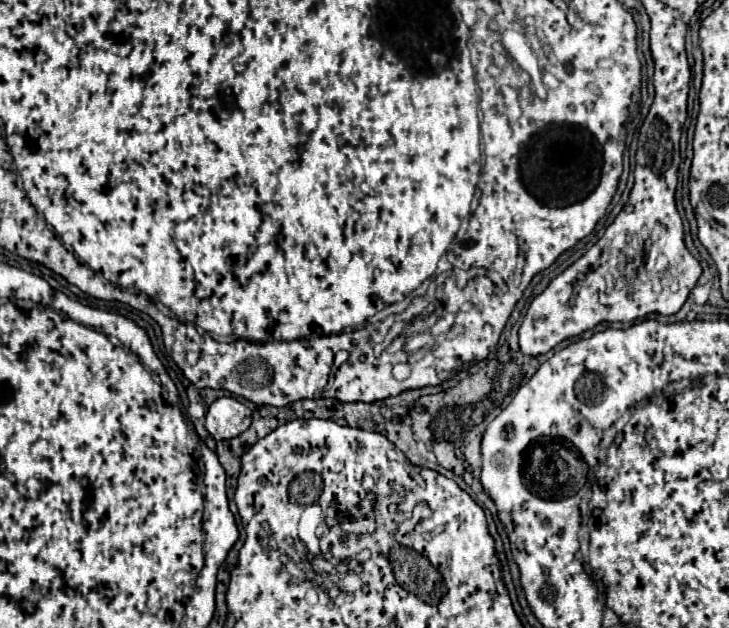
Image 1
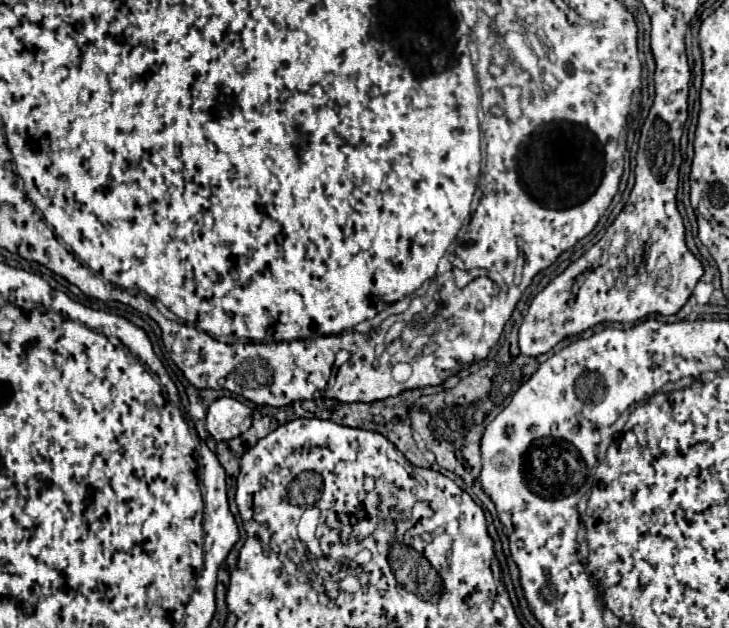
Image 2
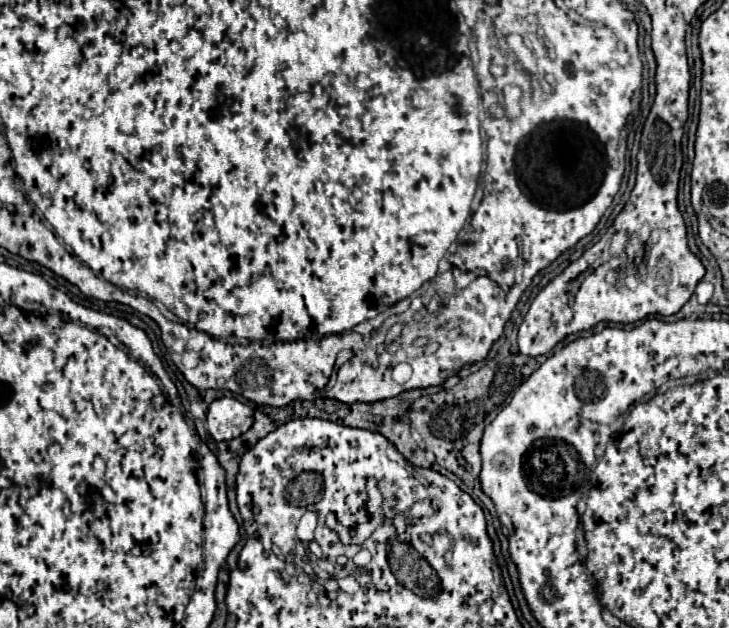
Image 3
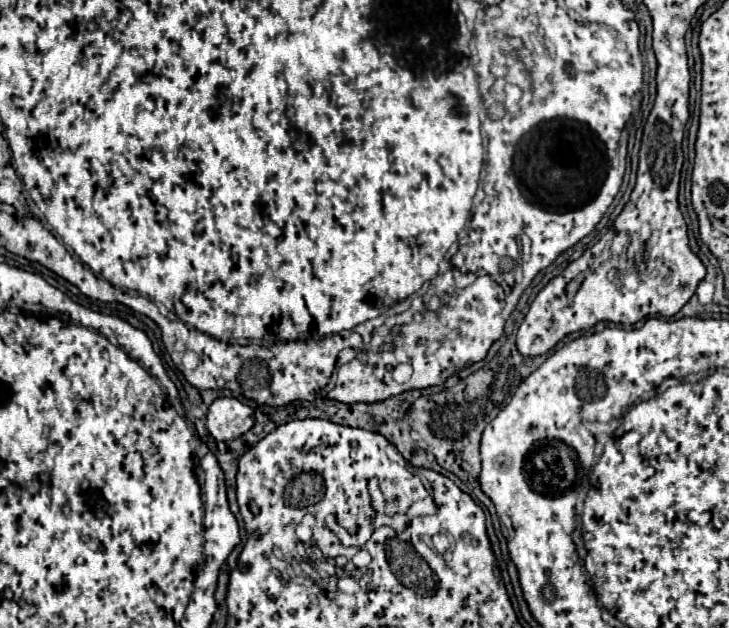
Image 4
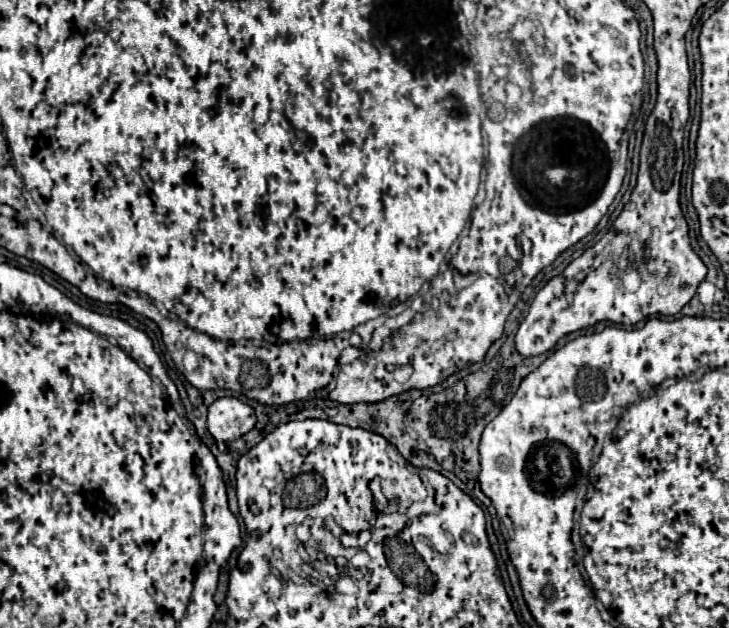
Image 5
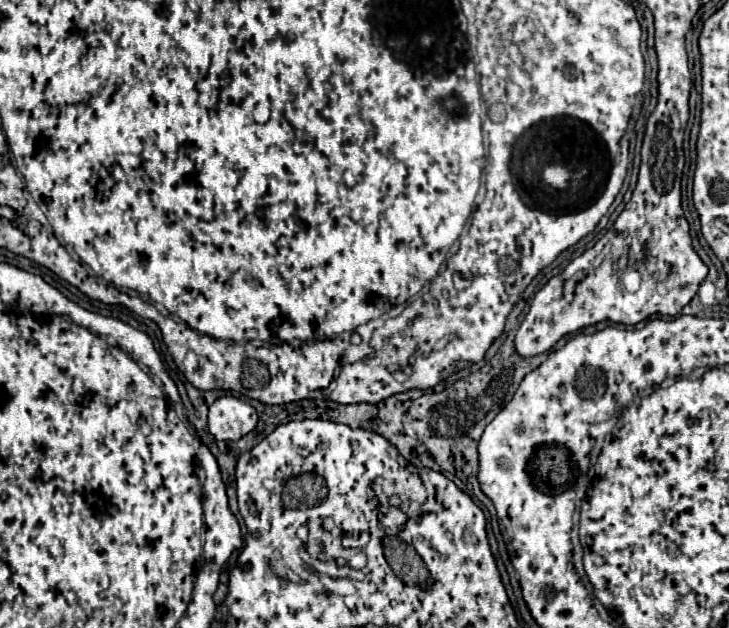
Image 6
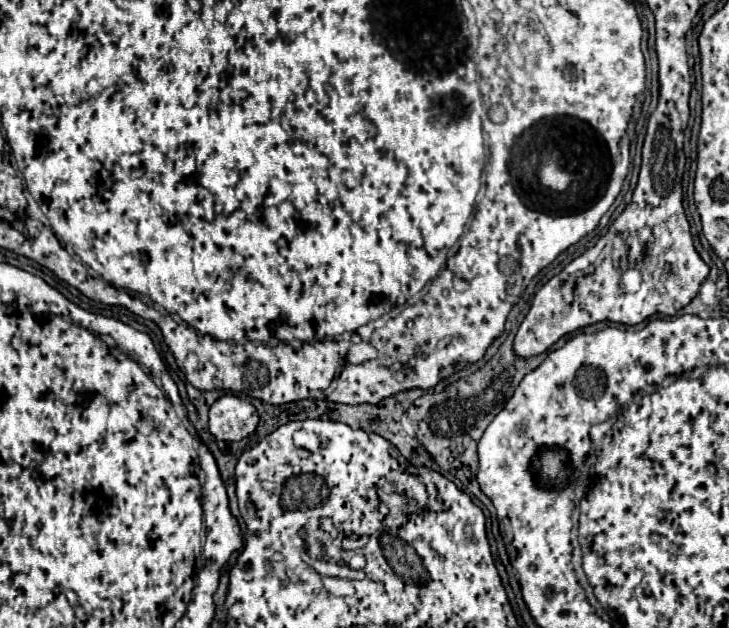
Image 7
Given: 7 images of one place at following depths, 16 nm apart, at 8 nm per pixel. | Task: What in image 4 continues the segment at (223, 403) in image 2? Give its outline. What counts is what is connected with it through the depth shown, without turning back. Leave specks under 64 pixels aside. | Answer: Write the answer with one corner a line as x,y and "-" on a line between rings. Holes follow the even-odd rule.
224,396
210,404
206,428
216,440
236,440
256,424
254,410
238,398

